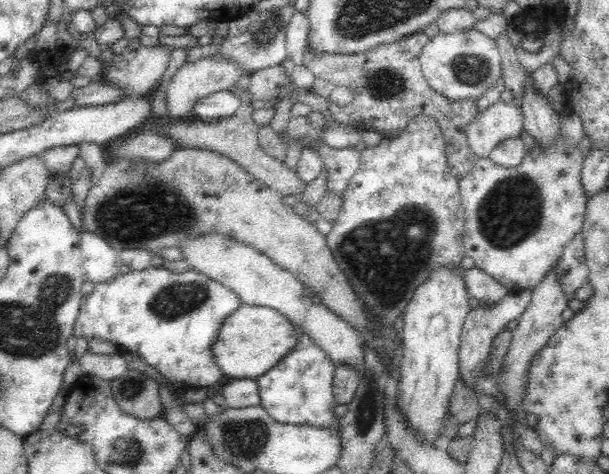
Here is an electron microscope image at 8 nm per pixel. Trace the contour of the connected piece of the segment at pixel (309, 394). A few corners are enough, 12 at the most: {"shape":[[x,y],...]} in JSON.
{"shape":[[298,326],[297,344],[256,379],[277,422],[340,419],[336,366]]}

